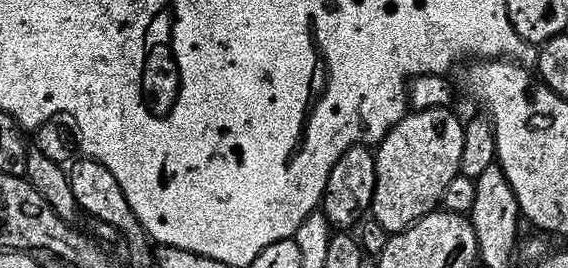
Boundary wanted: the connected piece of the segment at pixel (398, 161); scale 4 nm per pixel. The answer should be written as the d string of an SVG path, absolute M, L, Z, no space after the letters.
M440 108L438 110L420 110L418 112L411 112L408 118L400 117L395 125L387 132L386 138L378 143L377 153L374 155L375 159L375 197L371 200L371 210L373 211L374 221L380 222L382 226L387 229L388 235L401 234L409 226L415 225L420 218L425 214L432 213L433 208L439 202L439 197L446 195L450 188L450 182L461 174L459 165L465 161L465 144L467 143L468 131L463 130L463 126L459 123L459 118L455 114L450 114L452 111L447 108Z

